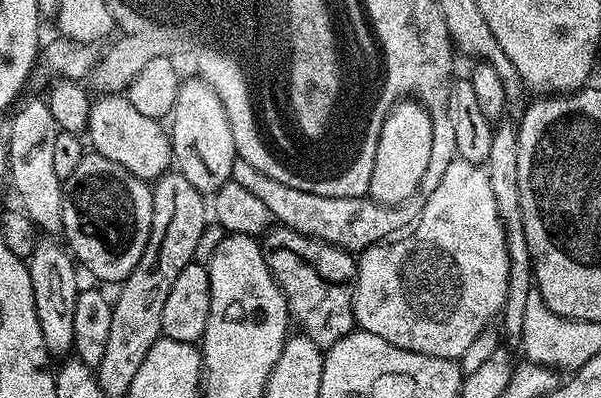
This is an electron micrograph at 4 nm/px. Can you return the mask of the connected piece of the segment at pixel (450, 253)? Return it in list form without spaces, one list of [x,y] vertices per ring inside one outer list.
[[[454,161],[450,168],[446,168],[446,176],[438,183],[438,188],[428,191],[428,199],[422,208],[419,218],[414,225],[403,236],[393,237],[387,242],[377,242],[374,246],[368,246],[365,250],[359,251],[356,263],[356,281],[352,287],[352,307],[356,317],[356,326],[366,332],[374,333],[396,345],[400,349],[410,352],[424,353],[426,356],[448,357],[459,360],[462,352],[478,340],[478,332],[493,325],[492,317],[499,315],[506,304],[508,295],[508,281],[510,280],[510,256],[508,245],[504,235],[504,225],[498,216],[498,204],[494,202],[494,191],[490,188],[488,171],[483,165],[475,162]]]

